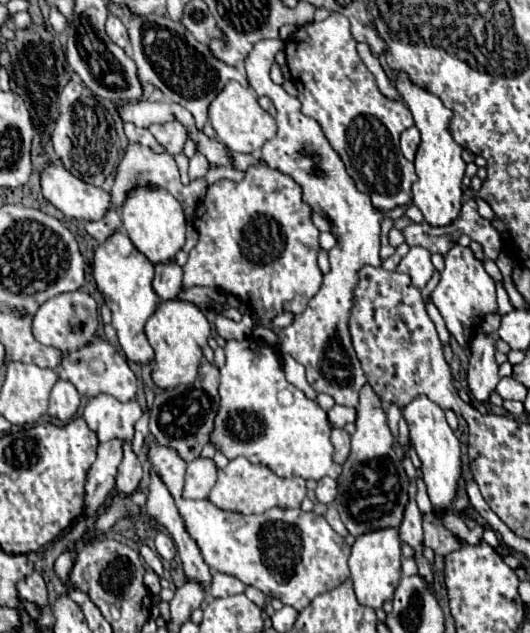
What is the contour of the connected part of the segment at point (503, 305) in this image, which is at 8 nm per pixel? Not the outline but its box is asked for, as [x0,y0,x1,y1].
[496,283,514,315]

